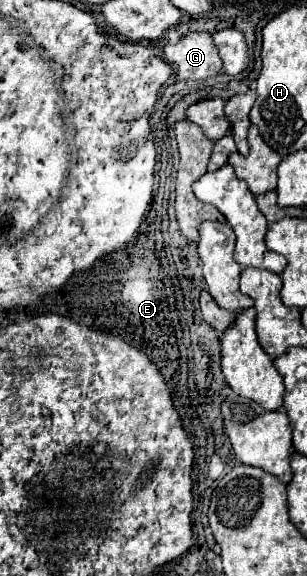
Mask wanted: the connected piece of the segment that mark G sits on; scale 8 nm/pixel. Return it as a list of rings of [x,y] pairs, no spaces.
[[[186,34],[178,44],[166,44],[162,50],[180,80],[204,80],[222,72],[222,60],[210,34]]]

